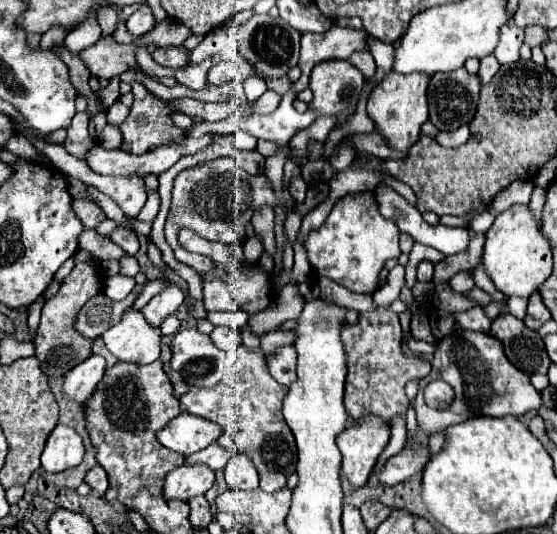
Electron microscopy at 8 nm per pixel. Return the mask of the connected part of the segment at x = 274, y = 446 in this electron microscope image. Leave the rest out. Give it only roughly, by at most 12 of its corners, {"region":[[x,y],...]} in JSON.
{"region":[[242,350],[214,388],[190,388],[186,412],[212,420],[218,444],[246,454],[260,488],[286,488],[296,442],[288,388]]}

